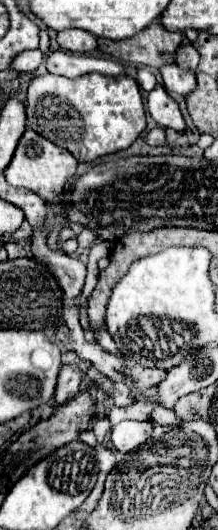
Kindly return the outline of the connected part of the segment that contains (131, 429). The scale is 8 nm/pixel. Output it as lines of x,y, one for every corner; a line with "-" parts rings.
121,421
111,429
111,443
117,451
129,453
135,447
143,445
153,433
153,423
151,421

